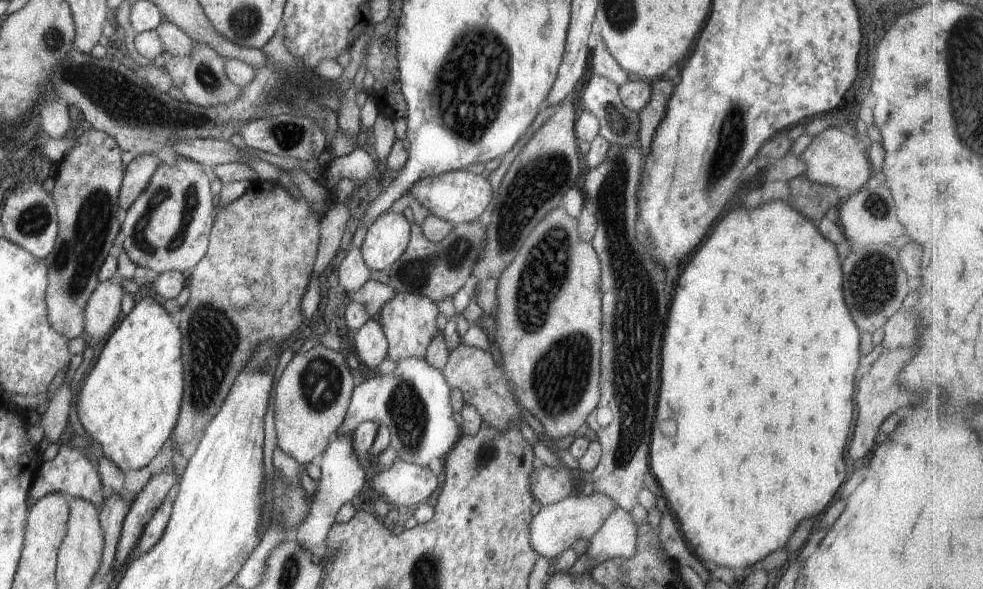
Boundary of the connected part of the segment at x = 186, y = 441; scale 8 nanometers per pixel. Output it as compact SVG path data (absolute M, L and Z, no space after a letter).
M263 180L250 182L242 196L218 210L206 254L189 277L190 299L178 313L186 386L180 414L171 434L174 449L178 447L186 453L200 442L203 430L218 414L228 390L258 345L281 344L302 324L301 300L313 274L322 217L308 206L304 196L296 200L280 182Z

